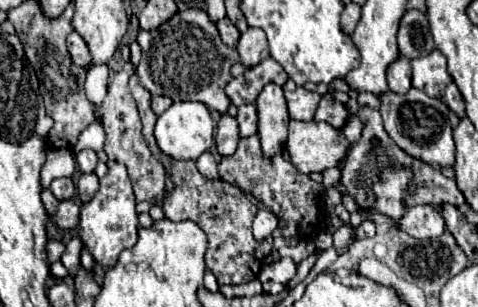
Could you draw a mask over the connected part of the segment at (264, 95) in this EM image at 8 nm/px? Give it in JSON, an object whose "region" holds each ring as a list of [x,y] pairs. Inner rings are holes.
{"region":[[[269,84],[257,98],[257,114],[259,114],[259,140],[263,148],[263,156],[271,158],[281,154],[283,144],[287,142],[287,104],[283,98],[283,90],[277,84]]]}

